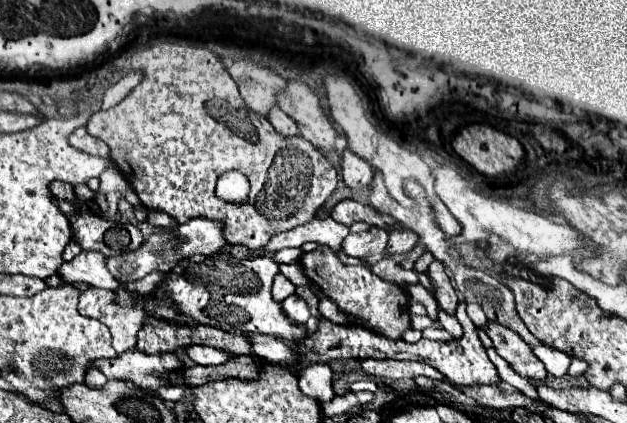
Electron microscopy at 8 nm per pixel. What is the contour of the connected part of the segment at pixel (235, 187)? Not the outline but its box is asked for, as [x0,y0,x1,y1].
[216,171,248,203]

